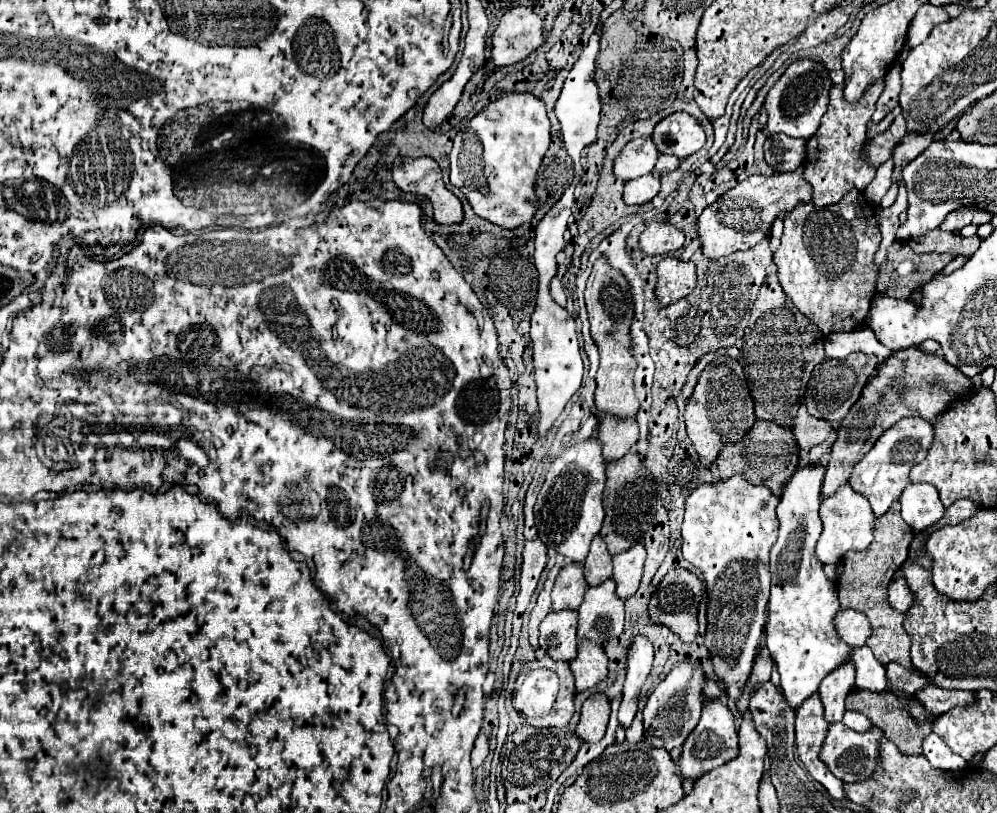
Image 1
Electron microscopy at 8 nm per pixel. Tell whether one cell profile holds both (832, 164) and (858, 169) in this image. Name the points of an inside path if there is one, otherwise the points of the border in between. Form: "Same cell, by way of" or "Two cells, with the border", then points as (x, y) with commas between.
Same cell, by way of (837, 153)

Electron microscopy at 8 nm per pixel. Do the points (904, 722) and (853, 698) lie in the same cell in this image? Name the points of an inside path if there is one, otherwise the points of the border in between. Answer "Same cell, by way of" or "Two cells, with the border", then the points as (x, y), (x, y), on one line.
Same cell, by way of (879, 708)

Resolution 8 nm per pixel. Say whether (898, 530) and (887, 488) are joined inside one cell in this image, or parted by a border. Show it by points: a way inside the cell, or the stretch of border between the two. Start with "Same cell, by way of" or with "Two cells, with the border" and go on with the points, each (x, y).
Two cells, with the border (878, 517), (883, 516), (883, 514), (885, 514), (885, 512), (887, 512), (887, 510), (889, 510), (889, 508), (893, 505), (893, 502), (899, 501)

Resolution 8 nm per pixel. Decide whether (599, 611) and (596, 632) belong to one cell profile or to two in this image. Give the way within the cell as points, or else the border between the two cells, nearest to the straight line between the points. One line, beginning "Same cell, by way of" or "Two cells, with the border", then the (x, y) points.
Same cell, by way of (605, 620)

